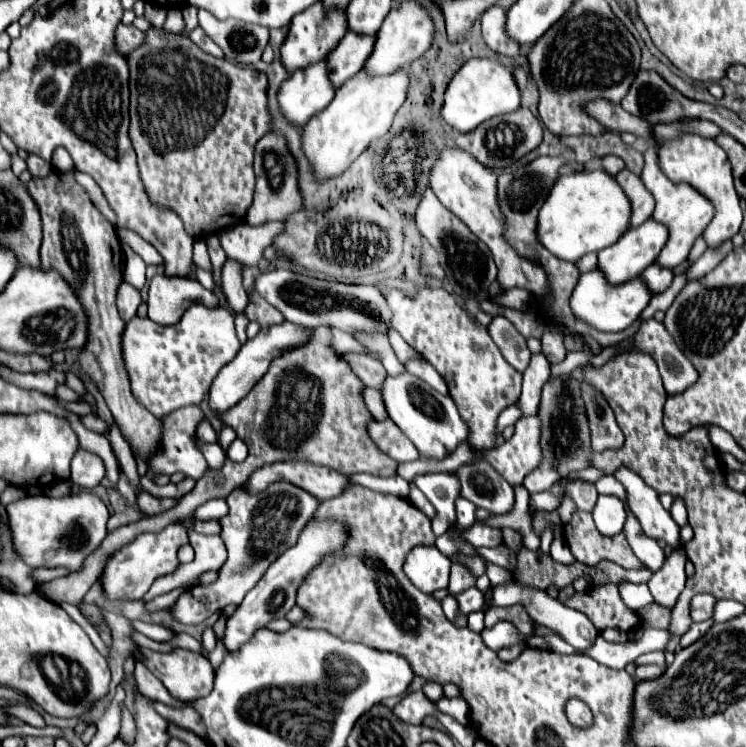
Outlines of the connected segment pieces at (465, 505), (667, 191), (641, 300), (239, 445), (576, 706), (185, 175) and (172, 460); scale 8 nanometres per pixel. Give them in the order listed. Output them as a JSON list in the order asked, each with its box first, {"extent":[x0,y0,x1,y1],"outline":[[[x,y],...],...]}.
[{"extent":[453,497,475,533],"outline":[[[459,497],[457,503],[455,503],[455,509],[457,509],[457,525],[453,529],[453,533],[463,533],[465,529],[469,529],[475,521],[475,507],[471,505],[471,501]]]},{"extent":[641,149,713,269],"outline":[[[647,149],[643,155],[645,155],[645,167],[641,173],[641,181],[643,181],[645,189],[655,197],[653,219],[657,223],[663,223],[669,231],[669,239],[655,263],[659,263],[661,267],[673,269],[687,259],[687,255],[693,247],[693,241],[703,233],[707,223],[713,219],[713,209],[711,209],[711,203],[703,195],[699,195],[695,189],[691,189],[691,185],[687,185],[687,183],[675,185],[667,179],[667,175],[659,167],[659,157],[657,157],[655,149]]]},{"extent":[569,271,651,333],"outline":[[[589,271],[589,273],[583,273],[571,293],[571,299],[569,299],[569,305],[571,305],[571,311],[577,319],[585,321],[587,325],[595,327],[597,331],[603,331],[603,333],[619,333],[619,331],[625,331],[627,327],[633,325],[633,321],[639,317],[639,313],[647,307],[651,299],[651,293],[649,289],[645,287],[643,279],[641,277],[635,277],[623,285],[607,285],[605,279],[603,279],[603,273],[601,271]]]},{"extent":[227,439,247,463],"outline":[[[235,439],[235,441],[229,445],[229,449],[227,449],[227,459],[239,463],[239,461],[243,461],[245,457],[247,457],[247,445],[245,445],[245,441]]]},{"extent":[567,699,593,725],"outline":[[[571,699],[567,703],[567,715],[573,725],[591,725],[593,723],[593,713],[587,705],[583,705],[579,699]]]},{"extent":[127,27,269,237],"outline":[[[151,27],[147,31],[147,39],[143,47],[137,51],[131,51],[127,55],[131,63],[131,127],[129,127],[129,137],[133,141],[137,161],[139,161],[139,171],[141,179],[151,193],[151,199],[157,201],[159,205],[167,205],[169,209],[177,211],[181,217],[185,231],[191,237],[207,237],[205,233],[213,233],[219,229],[235,227],[245,223],[245,213],[247,207],[251,205],[253,199],[253,187],[255,187],[255,175],[253,175],[253,147],[255,143],[269,131],[269,113],[267,113],[267,75],[255,67],[237,67],[235,63],[229,63],[227,59],[217,59],[213,55],[207,55],[195,43],[177,33],[169,33],[165,29],[155,29]]]},{"extent":[147,405,209,479],"outline":[[[187,405],[181,407],[177,411],[173,411],[171,415],[163,417],[163,427],[165,427],[165,439],[163,439],[163,447],[155,453],[155,457],[151,457],[151,461],[147,461],[147,465],[157,473],[165,473],[165,475],[173,475],[177,471],[185,473],[191,479],[201,479],[203,473],[209,469],[205,457],[201,455],[201,451],[197,451],[195,443],[193,443],[193,433],[197,429],[197,425],[203,421],[205,413],[199,405]]]}]

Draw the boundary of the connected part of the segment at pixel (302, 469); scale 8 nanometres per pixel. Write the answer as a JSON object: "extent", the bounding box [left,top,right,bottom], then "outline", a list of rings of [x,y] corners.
{"extent":[243,463,349,501],"outline":[[[275,463],[257,469],[243,487],[247,493],[257,495],[277,481],[289,481],[321,501],[339,495],[339,491],[343,491],[349,485],[345,475],[327,467],[315,467],[309,463]]]}

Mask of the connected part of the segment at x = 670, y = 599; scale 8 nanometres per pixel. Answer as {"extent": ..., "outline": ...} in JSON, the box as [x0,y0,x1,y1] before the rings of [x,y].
{"extent":[649,551,687,607],"outline":[[[673,551],[663,567],[659,571],[653,573],[653,577],[649,579],[649,591],[653,595],[653,601],[665,607],[675,607],[677,597],[681,595],[683,587],[685,587],[685,561],[687,557],[683,555],[683,551]]]}

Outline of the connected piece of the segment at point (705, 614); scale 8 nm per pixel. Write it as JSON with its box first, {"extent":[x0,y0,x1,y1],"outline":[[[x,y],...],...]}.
{"extent":[691,595,715,621],"outline":[[[695,595],[691,599],[691,619],[697,621],[707,621],[713,615],[713,605],[715,599],[711,595]]]}

